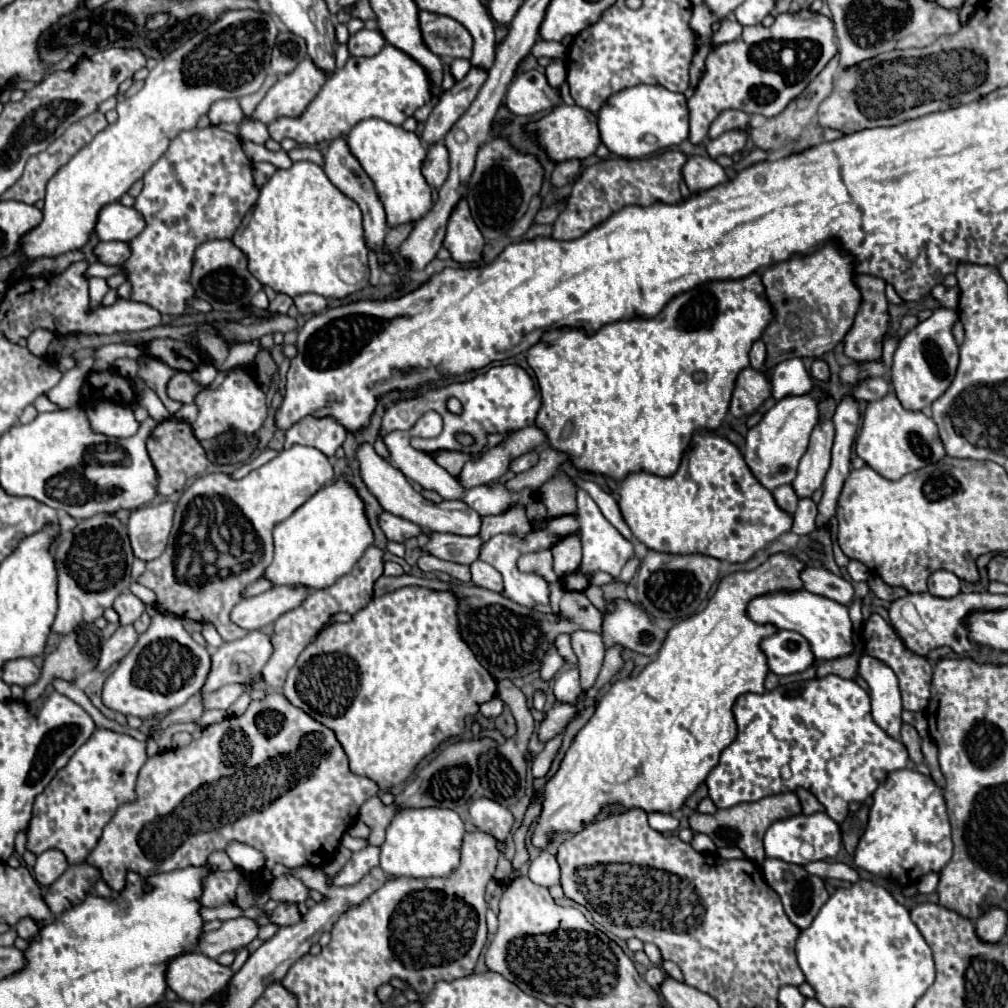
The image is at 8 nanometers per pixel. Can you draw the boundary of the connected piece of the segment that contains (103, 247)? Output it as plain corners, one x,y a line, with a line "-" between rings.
99,242
95,254
103,264
123,264
131,256
131,248
127,242

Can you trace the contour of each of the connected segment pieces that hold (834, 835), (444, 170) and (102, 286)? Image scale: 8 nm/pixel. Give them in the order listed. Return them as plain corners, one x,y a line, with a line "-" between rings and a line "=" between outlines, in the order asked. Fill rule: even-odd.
817,812
817,814
809,814
809,816
797,814
797,816
791,816
791,818
785,818
785,820
777,820
775,824
771,824
769,830
765,832
763,846
765,846
767,858
777,858
777,860
783,860
783,862
805,866
805,864
815,862
815,860
835,858
837,852
839,852
839,846
841,846
841,832
839,832
837,822
831,820
825,812
-
805,842
813,846
813,858
809,858
809,860
803,858
801,852
799,852
=
437,142
429,148
423,162
423,176
431,188
441,188
449,176
449,154
443,142
=
91,278
89,280
89,296
91,296
93,304
99,304
107,292
109,292
109,286
107,286
105,278

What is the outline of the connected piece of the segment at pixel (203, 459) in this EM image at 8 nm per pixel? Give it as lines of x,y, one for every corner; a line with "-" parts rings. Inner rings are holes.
167,418
167,420
159,422
153,428
151,436
147,438
147,450
149,450
149,456
157,468
157,474
159,474
159,488
157,490
163,496
171,496
173,492
179,492
191,476
203,474
209,466
209,458
205,456
203,446
199,444
191,426
185,420

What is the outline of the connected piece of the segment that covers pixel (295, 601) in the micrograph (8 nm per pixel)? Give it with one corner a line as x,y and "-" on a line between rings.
273,586
271,590
241,600
233,612
231,620
245,630
259,630
273,624
281,614
301,606
313,590
309,586

